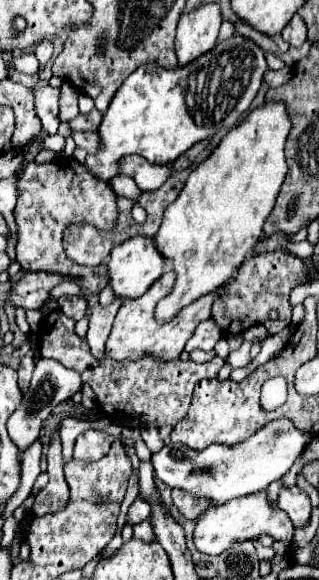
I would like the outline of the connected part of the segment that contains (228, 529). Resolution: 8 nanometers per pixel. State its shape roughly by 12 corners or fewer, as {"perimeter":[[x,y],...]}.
{"perimeter":[[267,491],[211,507],[193,541],[219,555],[233,543],[269,533],[293,541],[291,519]]}

